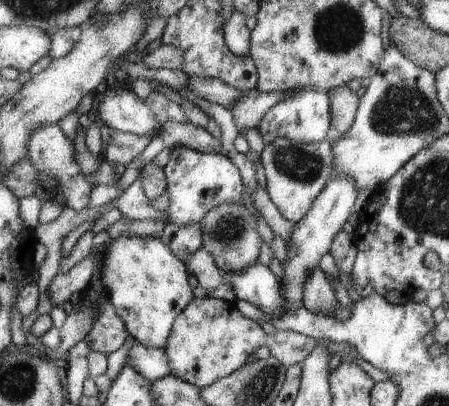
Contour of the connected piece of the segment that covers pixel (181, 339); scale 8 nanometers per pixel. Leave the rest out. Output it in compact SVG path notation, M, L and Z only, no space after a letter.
M208 296L194 299L181 312L165 350L170 375L201 389L232 375L261 346L268 346L272 356L282 364L292 366L301 363L318 342L314 337L292 331L276 330L273 335L267 334L256 320L242 316L233 303Z

